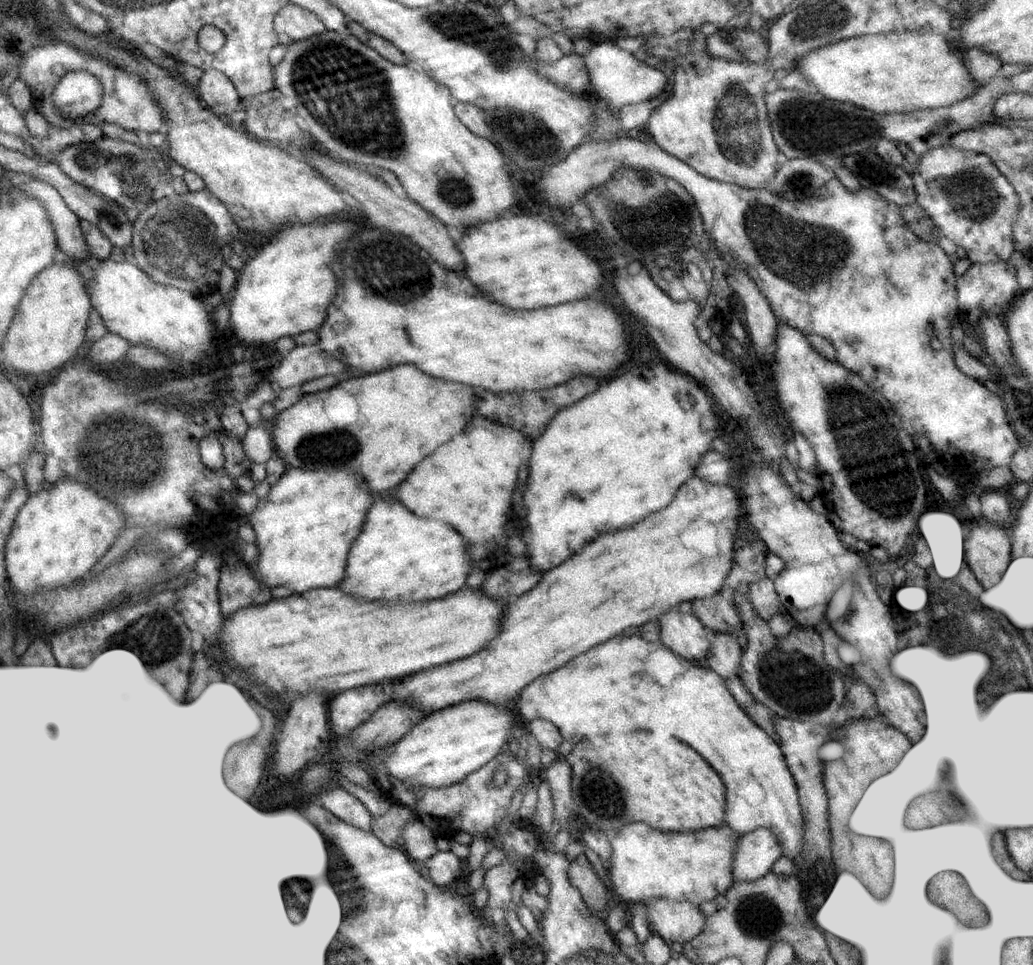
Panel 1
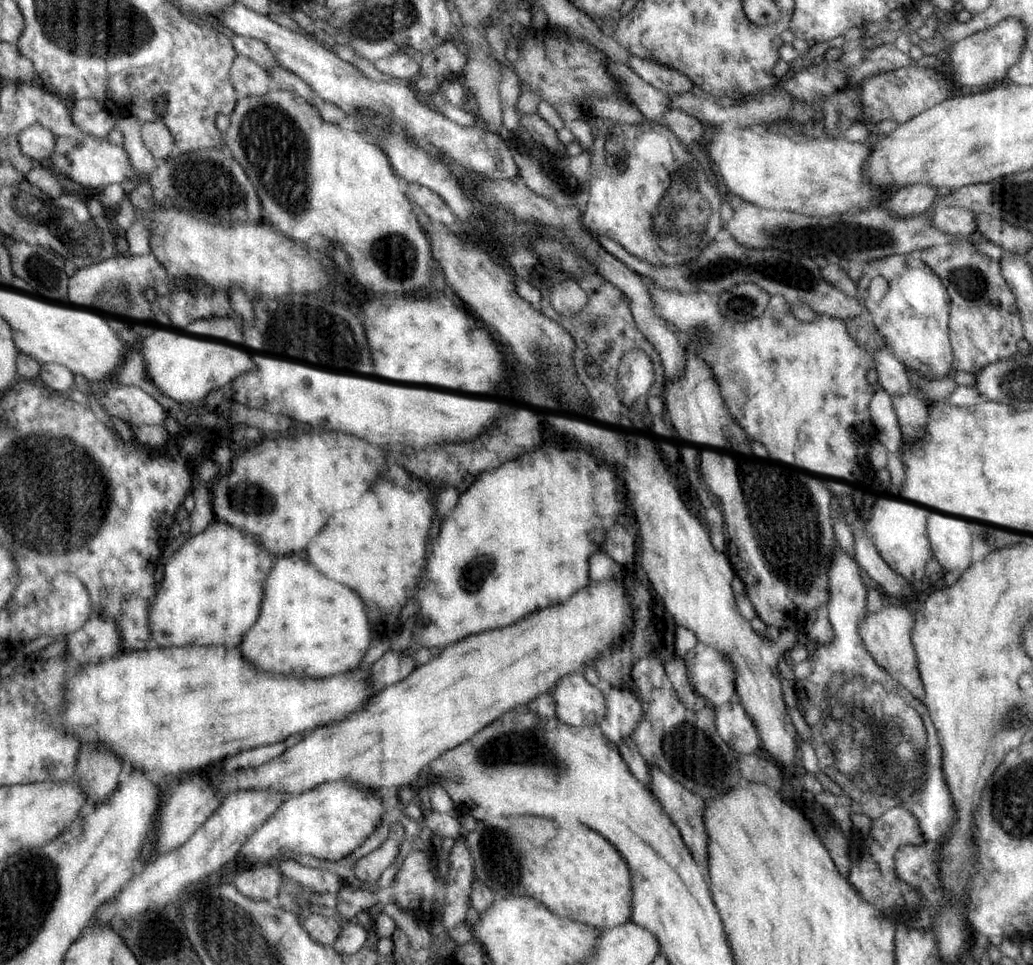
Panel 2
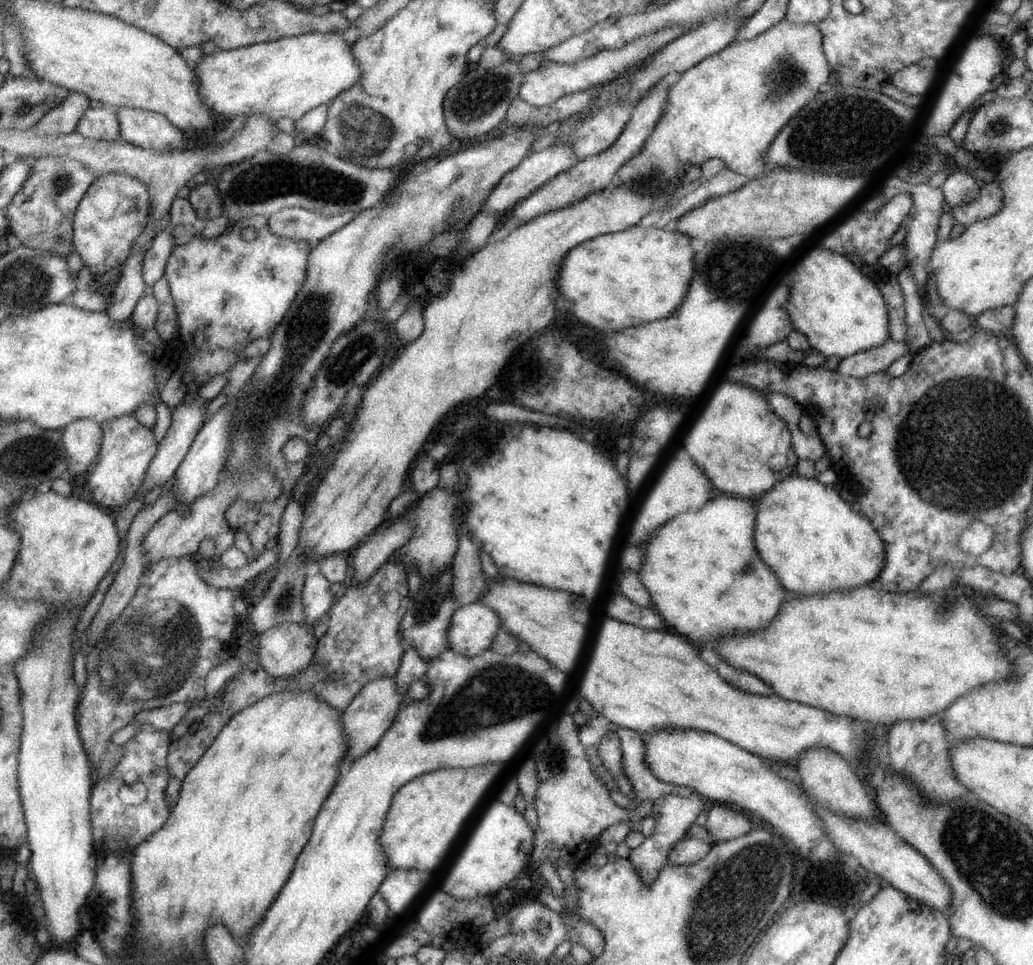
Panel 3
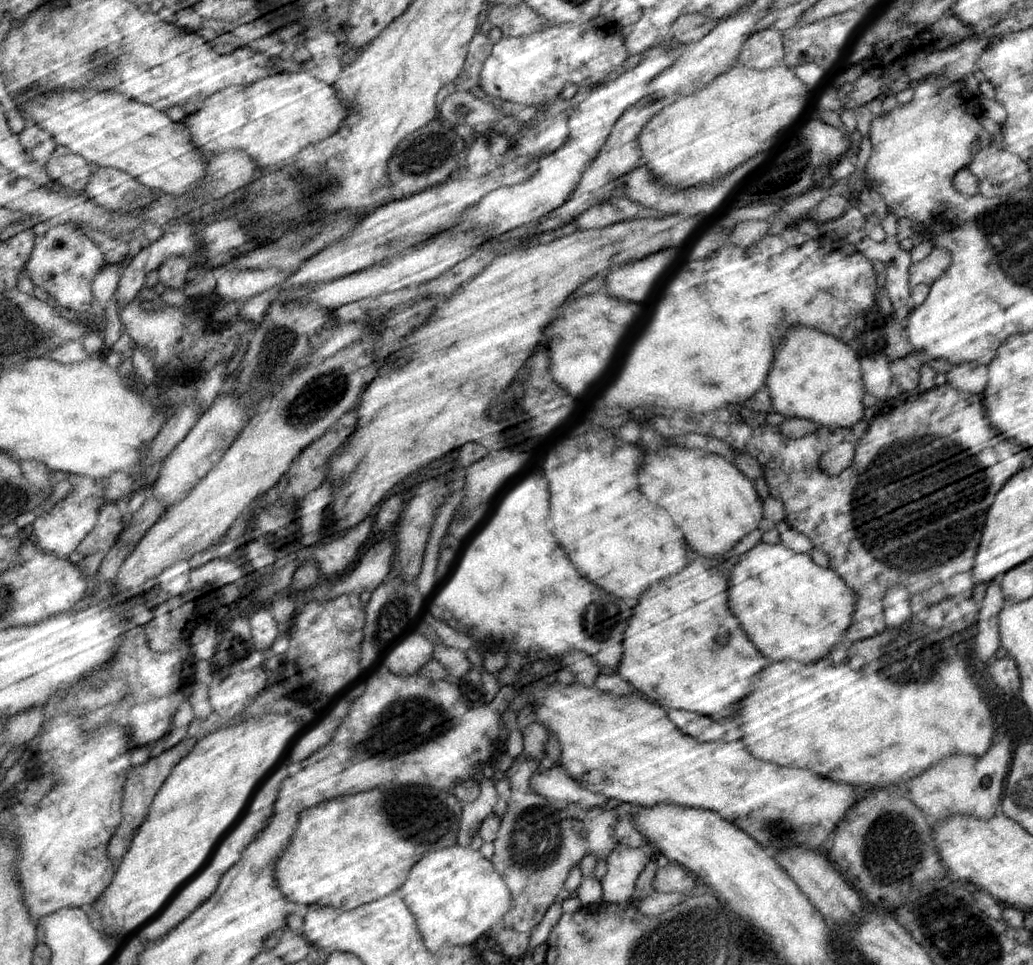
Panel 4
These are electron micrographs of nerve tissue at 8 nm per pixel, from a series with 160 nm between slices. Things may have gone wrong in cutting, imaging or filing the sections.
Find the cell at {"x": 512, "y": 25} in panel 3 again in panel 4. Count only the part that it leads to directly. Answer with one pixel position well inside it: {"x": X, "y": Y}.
{"x": 530, "y": 71}

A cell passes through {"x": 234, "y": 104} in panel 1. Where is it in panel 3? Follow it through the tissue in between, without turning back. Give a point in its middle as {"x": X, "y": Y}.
{"x": 913, "y": 80}

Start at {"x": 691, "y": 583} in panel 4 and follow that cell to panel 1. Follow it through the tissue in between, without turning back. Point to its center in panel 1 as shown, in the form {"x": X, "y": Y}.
{"x": 399, "y": 558}

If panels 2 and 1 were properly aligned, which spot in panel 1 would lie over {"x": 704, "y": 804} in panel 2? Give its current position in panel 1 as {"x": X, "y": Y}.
{"x": 799, "y": 715}

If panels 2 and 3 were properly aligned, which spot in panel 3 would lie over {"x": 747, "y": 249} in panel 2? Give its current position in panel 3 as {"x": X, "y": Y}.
{"x": 286, "y": 161}

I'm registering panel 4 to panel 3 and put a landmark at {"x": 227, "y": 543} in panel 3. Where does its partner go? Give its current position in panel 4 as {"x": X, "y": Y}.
{"x": 180, "y": 594}

